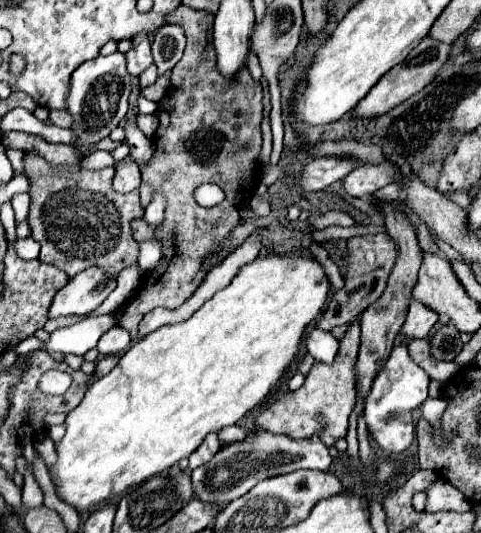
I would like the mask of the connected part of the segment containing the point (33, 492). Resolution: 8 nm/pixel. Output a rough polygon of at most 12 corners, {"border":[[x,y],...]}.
{"border":[[30,463],[24,475],[22,502],[26,508],[42,506],[43,492]]}

